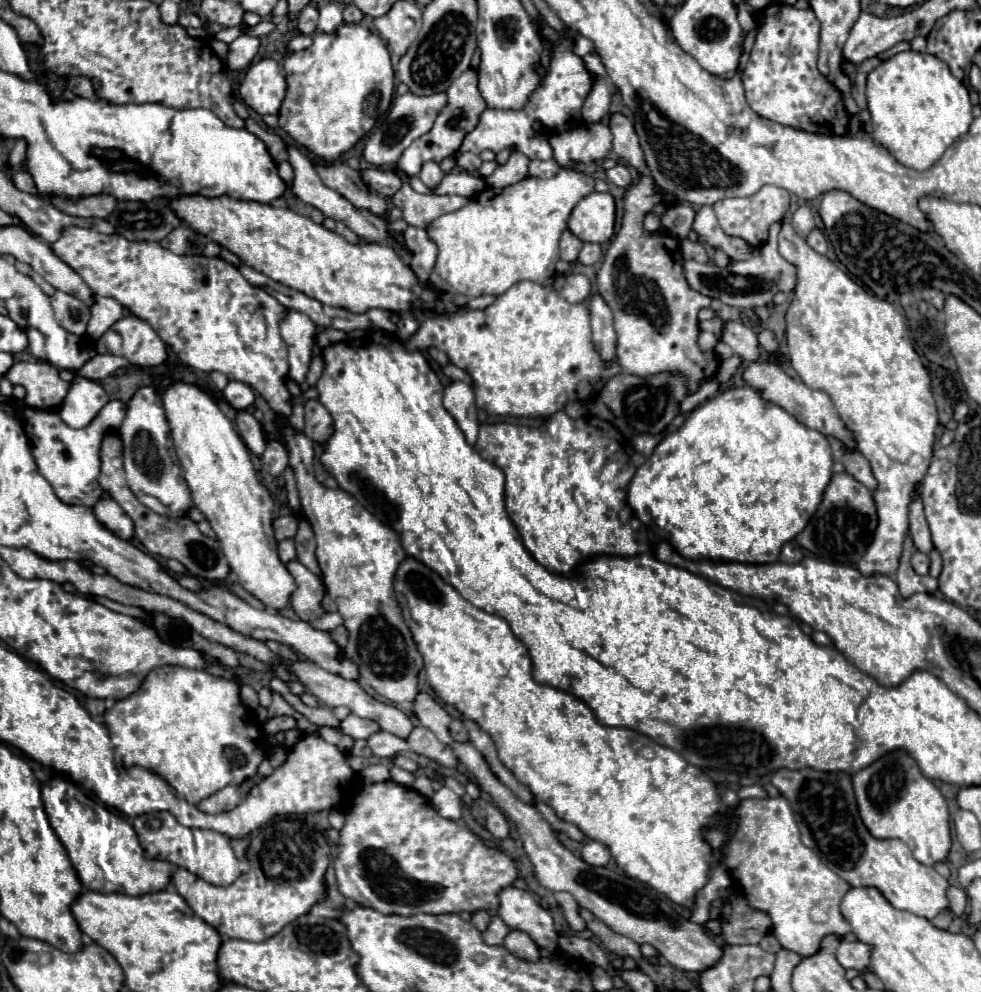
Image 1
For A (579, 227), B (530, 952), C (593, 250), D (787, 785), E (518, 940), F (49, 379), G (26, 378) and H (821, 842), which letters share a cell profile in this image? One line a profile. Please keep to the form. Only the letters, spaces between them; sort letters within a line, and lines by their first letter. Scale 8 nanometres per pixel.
A
B E
C
D H
F G

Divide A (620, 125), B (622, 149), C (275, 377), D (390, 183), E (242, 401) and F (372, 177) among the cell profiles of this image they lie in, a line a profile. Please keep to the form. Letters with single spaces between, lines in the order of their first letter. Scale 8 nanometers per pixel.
A B
C
D F
E

